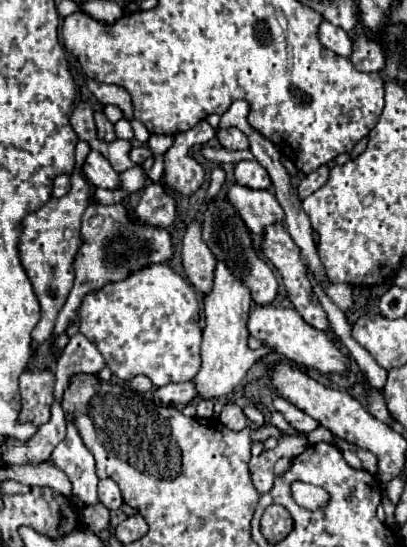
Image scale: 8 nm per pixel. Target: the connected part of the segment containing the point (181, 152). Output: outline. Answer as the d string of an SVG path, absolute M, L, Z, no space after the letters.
M200 121L190 131L184 131L174 137L174 145L164 155L166 183L174 191L190 195L202 185L204 169L200 163L196 163L192 157L188 157L188 151L196 143L206 145L214 135L216 135L216 131L206 121Z

